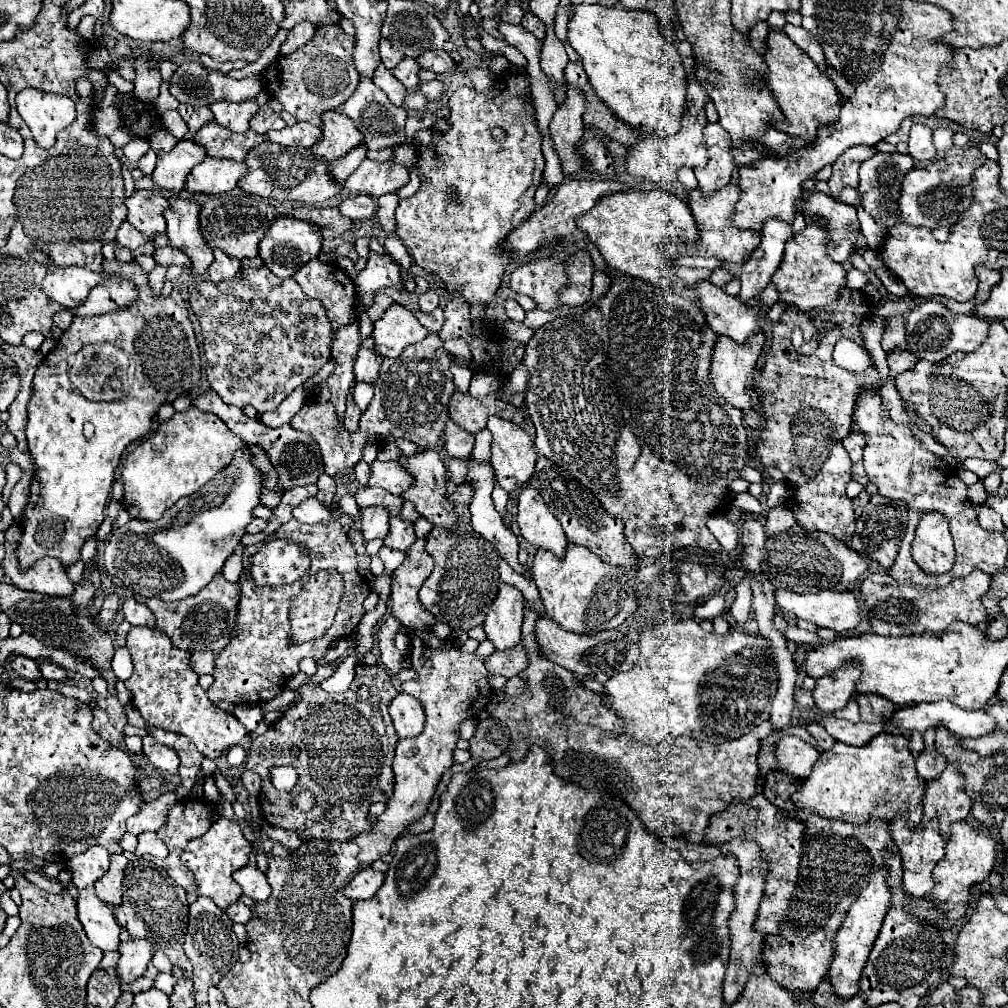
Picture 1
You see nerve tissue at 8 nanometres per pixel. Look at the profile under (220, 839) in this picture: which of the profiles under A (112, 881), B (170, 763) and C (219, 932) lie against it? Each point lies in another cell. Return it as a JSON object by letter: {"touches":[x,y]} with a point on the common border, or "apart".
{"A":"apart","B":"apart","C":{"touches":[212,900]}}

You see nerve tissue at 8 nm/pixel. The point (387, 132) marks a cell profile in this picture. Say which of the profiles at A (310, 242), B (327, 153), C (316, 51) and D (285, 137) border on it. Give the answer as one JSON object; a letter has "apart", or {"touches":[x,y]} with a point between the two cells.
{"A":"apart","B":{"touches":[353,123]},"C":{"touches":[352,93]},"D":"apart"}

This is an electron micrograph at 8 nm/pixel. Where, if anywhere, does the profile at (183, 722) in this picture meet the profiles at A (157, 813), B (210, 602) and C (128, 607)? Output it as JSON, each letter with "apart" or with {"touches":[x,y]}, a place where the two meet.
{"A":"apart","B":{"touches":[170,640]},"C":{"touches":[143,625]}}

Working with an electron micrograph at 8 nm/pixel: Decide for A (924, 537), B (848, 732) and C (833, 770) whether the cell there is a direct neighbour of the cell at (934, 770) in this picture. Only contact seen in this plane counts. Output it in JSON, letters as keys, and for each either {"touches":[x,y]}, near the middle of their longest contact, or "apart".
{"A":"apart","B":"apart","C":{"touches":[918,773]}}

